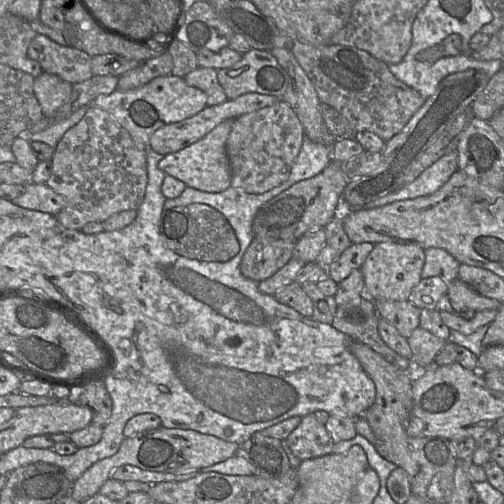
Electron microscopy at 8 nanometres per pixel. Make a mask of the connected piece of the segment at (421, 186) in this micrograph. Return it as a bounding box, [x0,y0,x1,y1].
[341,150,458,214]

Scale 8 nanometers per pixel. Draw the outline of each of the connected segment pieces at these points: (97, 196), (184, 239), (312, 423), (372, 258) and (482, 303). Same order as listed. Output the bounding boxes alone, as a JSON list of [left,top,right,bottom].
[[46,106,147,230],[159,203,240,262],[286,414,334,461],[360,242,425,301],[447,278,502,312]]

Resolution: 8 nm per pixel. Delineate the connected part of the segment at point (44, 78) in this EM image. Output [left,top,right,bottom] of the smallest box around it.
[33,72,72,118]

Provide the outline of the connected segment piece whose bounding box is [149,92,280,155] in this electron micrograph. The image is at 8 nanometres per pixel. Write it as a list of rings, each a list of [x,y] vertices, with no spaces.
[[[253,92],[242,94],[235,99],[227,99],[226,101],[218,105],[207,105],[203,110],[201,110],[194,116],[179,122],[170,123],[153,132],[149,138],[150,149],[162,155],[178,152],[181,149],[202,139],[221,122],[227,119],[236,119],[237,117],[246,113],[250,113],[264,107],[272,106],[279,100],[279,98],[273,95],[259,94]]]

